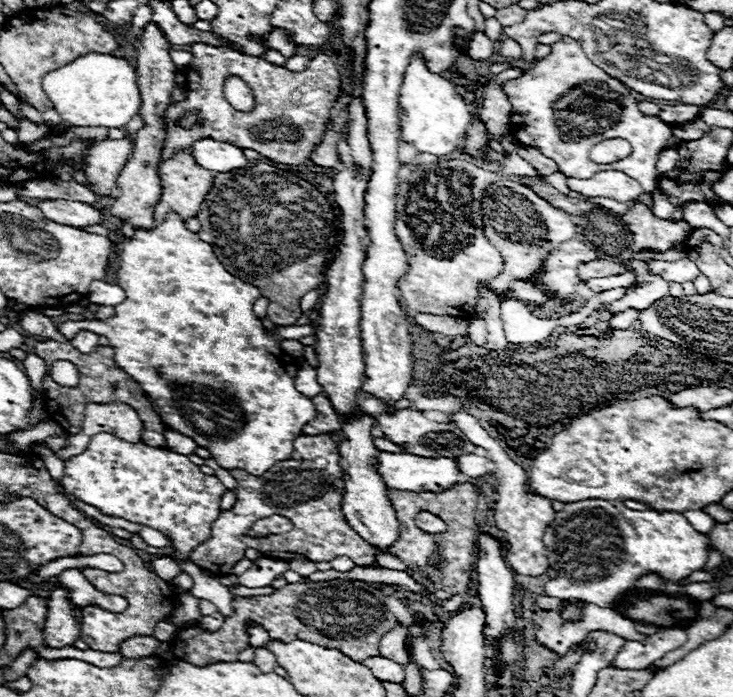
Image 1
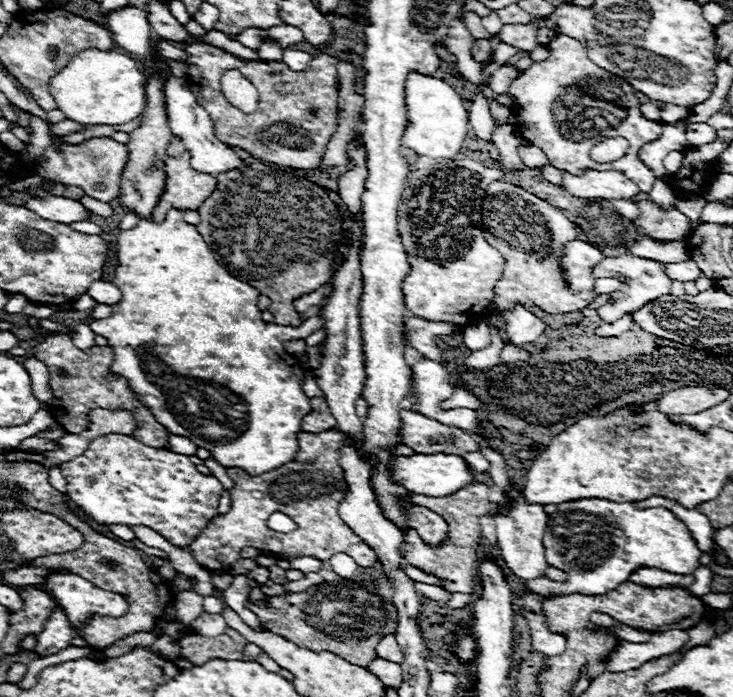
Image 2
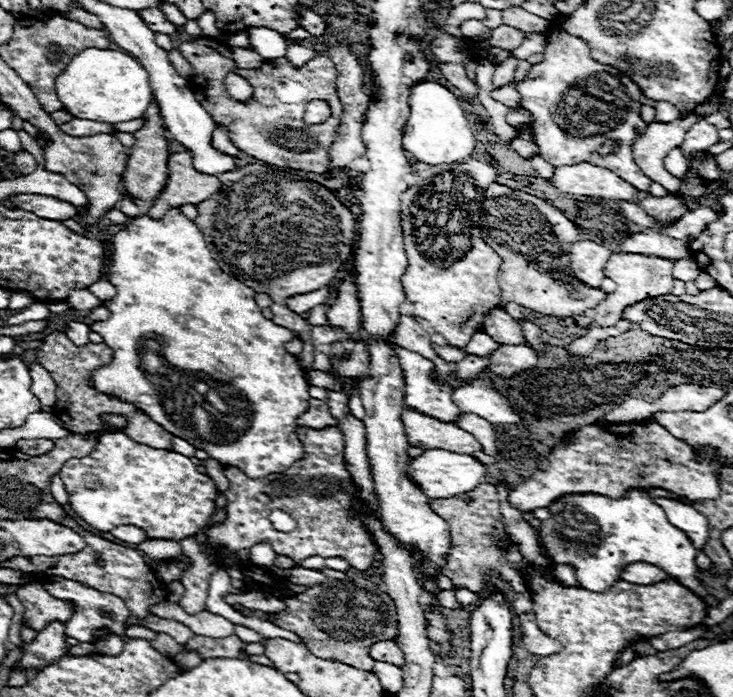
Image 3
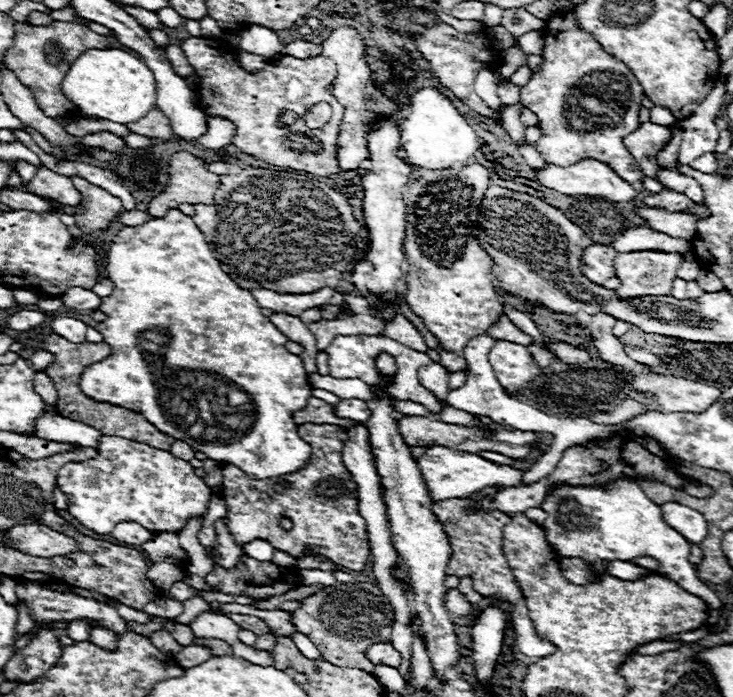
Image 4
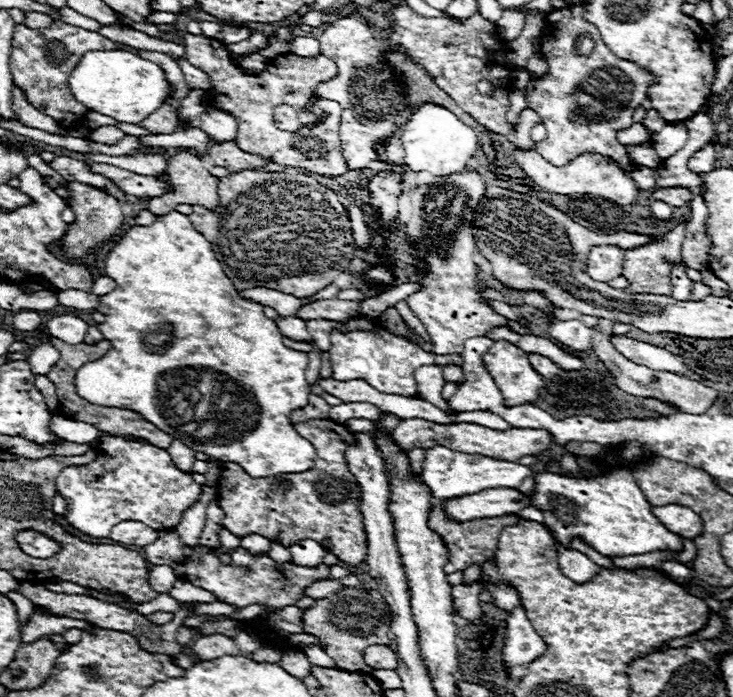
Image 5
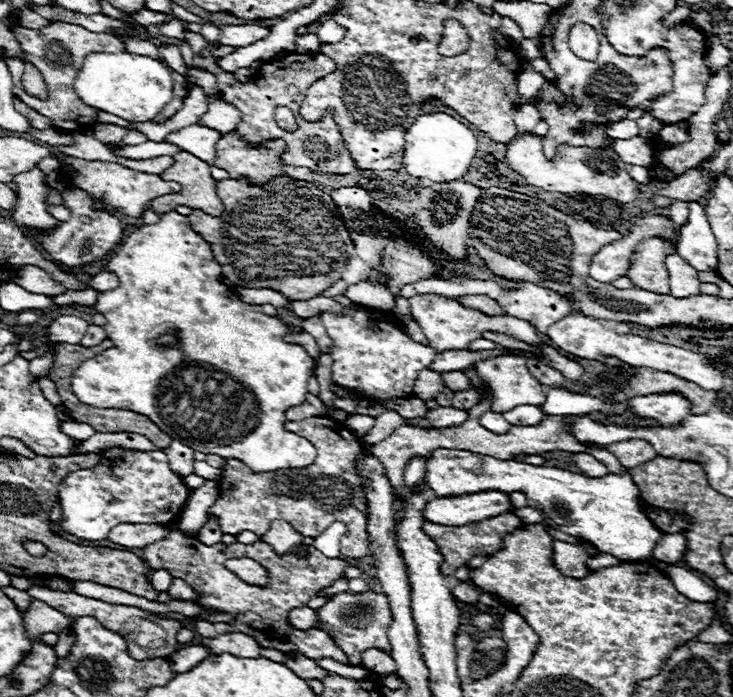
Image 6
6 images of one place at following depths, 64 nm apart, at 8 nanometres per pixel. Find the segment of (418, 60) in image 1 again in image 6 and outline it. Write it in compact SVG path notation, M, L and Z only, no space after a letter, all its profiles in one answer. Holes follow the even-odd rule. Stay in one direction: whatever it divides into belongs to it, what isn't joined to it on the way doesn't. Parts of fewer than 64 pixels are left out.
M430 112L418 116L414 124L406 130L404 164L408 174L416 178L428 176L434 182L450 182L462 178L468 172L470 162L476 156L476 150L478 150L478 138L468 126L460 124L456 118L444 112Z

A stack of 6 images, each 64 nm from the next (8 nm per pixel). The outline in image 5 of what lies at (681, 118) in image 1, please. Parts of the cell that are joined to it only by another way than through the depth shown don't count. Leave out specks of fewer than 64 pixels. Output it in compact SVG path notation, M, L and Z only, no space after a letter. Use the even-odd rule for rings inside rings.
M648 110L648 116L646 116L646 120L642 120L642 124L646 124L646 126L648 126L650 130L654 130L654 132L660 132L662 126L666 126L668 122L662 120L662 116L658 116L658 112Z

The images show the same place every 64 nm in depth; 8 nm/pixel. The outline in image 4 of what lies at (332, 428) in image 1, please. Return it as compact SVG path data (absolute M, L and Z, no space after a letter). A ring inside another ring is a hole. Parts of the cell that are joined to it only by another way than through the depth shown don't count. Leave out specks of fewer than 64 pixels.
M310 396L308 406L302 412L296 412L294 422L296 424L336 424L336 426L343 428L364 424L350 419L338 418L332 410L332 404L328 404L324 400L318 400L314 396Z

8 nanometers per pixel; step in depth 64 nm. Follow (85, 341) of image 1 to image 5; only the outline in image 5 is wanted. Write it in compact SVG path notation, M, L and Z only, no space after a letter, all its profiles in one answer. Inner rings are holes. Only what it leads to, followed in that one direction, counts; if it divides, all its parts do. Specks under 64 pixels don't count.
M56 316L48 322L48 334L54 336L54 338L60 338L68 344L80 344L84 342L84 336L86 336L86 330L88 330L88 324L76 316Z

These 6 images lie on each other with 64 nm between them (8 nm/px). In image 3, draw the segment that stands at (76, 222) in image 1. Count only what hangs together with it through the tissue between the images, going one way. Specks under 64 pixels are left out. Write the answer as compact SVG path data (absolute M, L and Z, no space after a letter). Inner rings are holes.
M16 194L12 196L14 206L28 210L40 218L48 220L74 220L78 218L78 208L70 202L52 198L52 196L40 196L40 194Z

